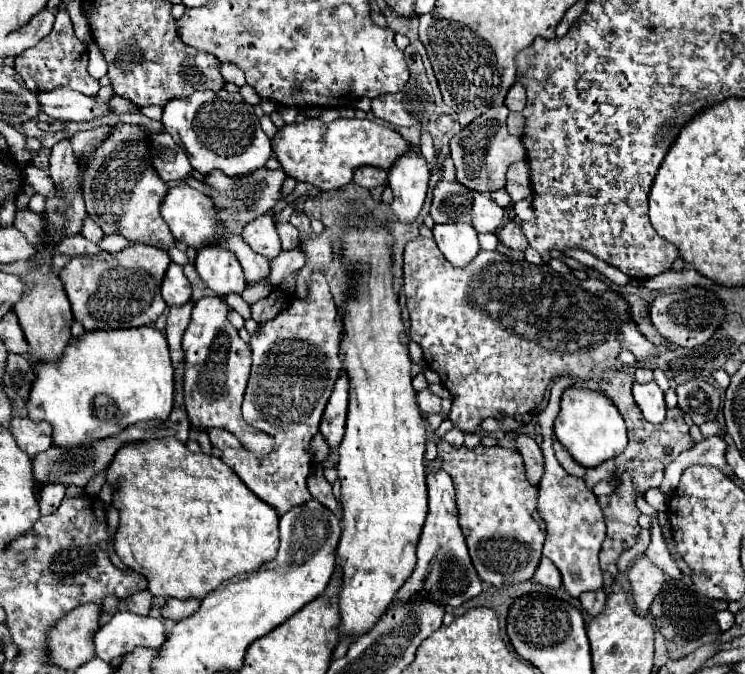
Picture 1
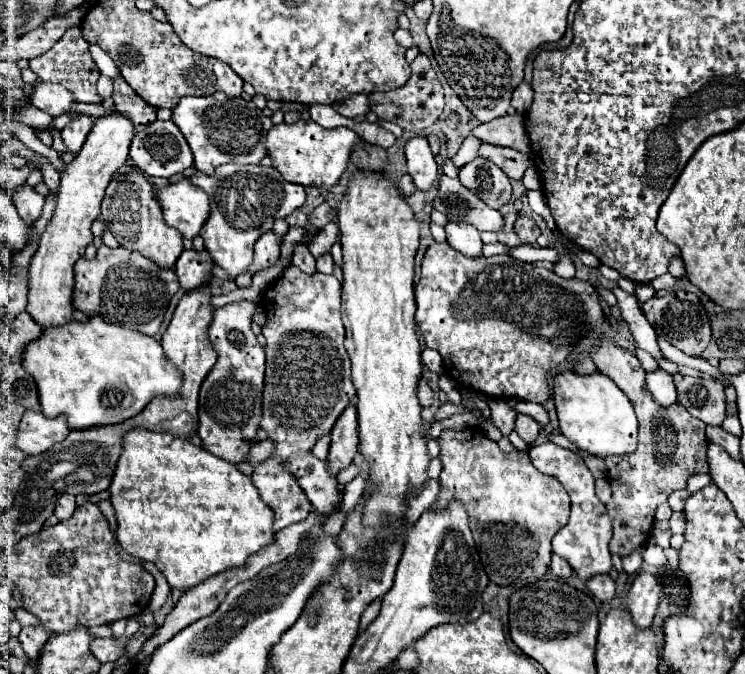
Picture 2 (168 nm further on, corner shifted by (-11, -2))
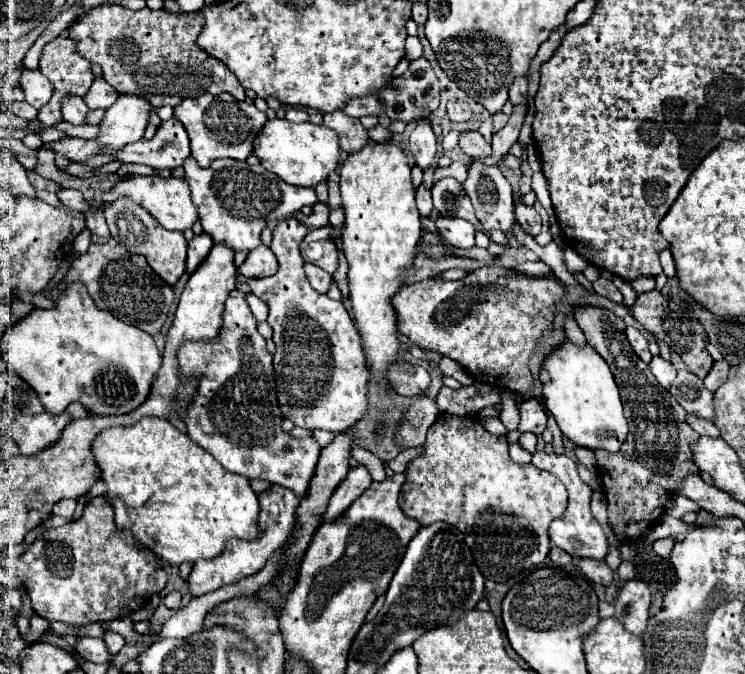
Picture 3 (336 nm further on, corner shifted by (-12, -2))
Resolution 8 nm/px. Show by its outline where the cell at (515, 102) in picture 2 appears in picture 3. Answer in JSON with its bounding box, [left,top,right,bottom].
[510,76,528,104]

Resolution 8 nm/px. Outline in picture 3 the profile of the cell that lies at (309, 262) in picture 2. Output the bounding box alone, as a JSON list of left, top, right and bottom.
[306,264,332,294]

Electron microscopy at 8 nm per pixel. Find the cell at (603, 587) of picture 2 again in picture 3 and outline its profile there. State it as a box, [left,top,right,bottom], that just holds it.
[580,558,614,586]

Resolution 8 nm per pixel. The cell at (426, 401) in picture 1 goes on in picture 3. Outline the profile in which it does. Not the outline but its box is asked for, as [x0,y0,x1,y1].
[388,360,430,398]

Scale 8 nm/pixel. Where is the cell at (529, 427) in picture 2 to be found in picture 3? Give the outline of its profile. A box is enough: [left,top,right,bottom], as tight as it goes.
[518,398,548,436]

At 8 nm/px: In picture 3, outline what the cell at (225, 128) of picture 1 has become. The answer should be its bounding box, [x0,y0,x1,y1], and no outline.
[174,94,266,168]

